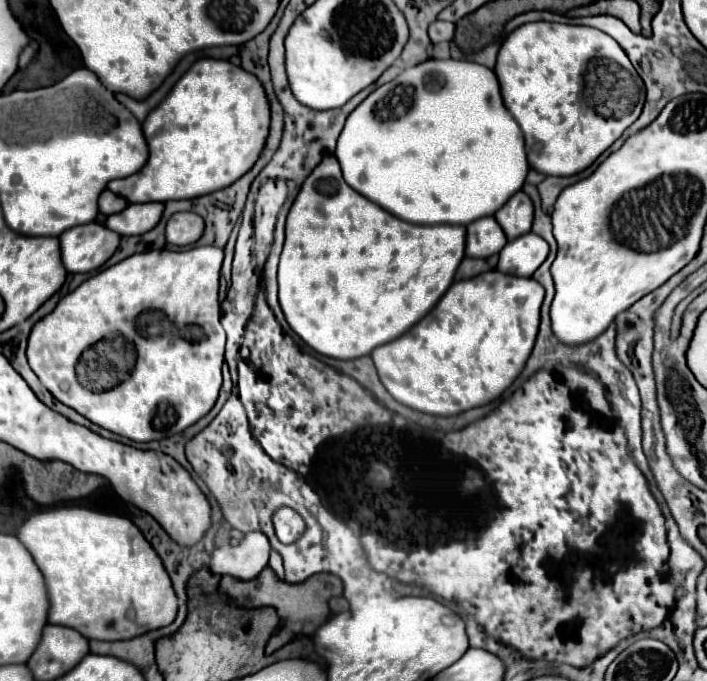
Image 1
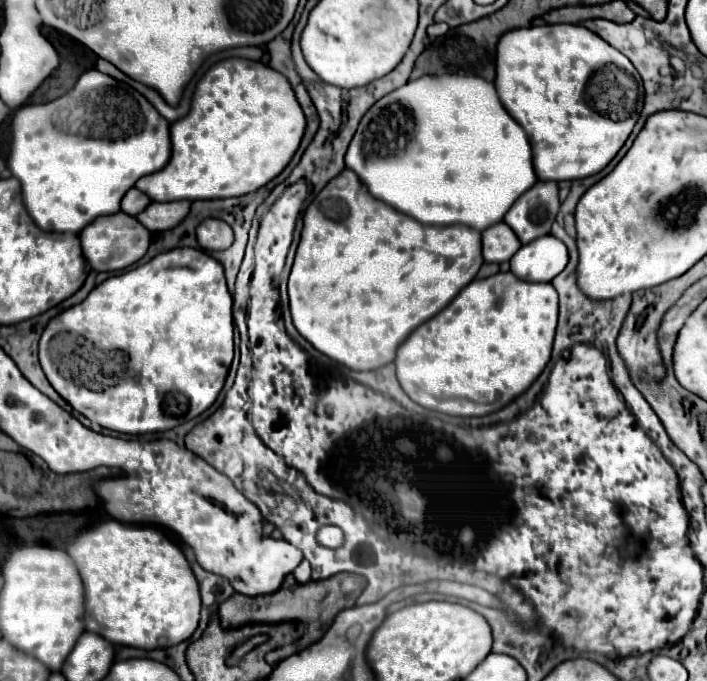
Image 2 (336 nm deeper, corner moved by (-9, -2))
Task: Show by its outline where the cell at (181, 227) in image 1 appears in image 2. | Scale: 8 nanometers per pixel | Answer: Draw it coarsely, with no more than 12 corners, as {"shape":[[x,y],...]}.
{"shape":[[216,218],[198,226],[198,244],[226,250],[234,242],[232,228]]}

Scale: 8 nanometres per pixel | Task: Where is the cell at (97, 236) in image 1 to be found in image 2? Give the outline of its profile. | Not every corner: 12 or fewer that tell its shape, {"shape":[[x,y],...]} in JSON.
{"shape":[[100,216],[80,232],[96,272],[136,264],[152,238],[134,216]]}

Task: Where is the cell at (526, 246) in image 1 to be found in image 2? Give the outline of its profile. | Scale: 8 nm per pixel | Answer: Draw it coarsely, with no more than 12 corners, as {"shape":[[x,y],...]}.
{"shape":[[552,234],[524,244],[510,272],[526,282],[550,282],[568,264]]}

